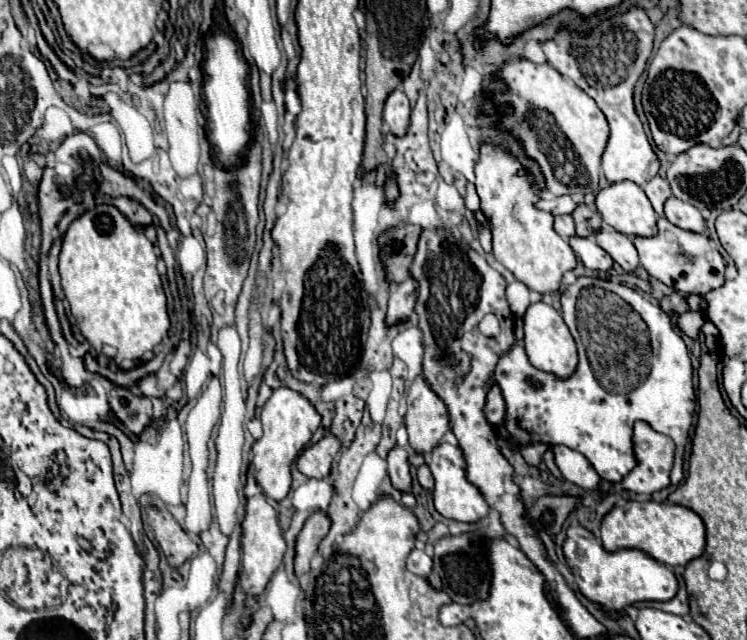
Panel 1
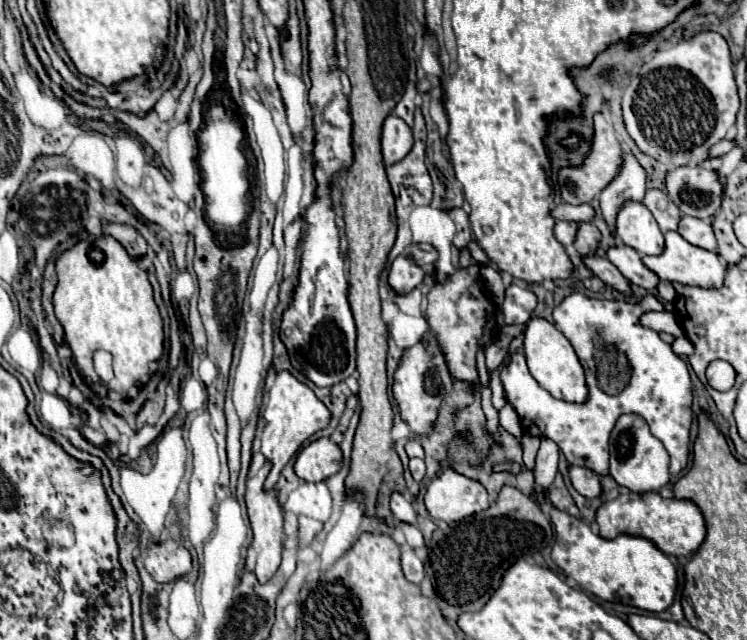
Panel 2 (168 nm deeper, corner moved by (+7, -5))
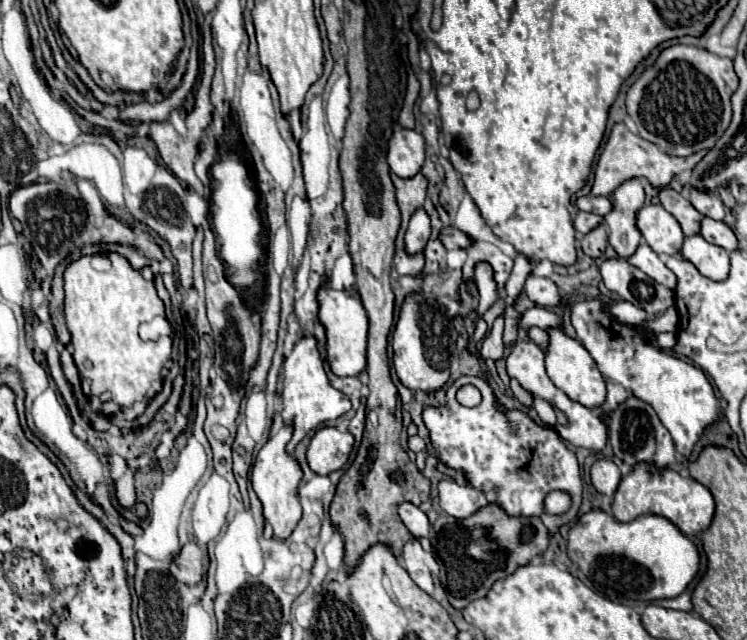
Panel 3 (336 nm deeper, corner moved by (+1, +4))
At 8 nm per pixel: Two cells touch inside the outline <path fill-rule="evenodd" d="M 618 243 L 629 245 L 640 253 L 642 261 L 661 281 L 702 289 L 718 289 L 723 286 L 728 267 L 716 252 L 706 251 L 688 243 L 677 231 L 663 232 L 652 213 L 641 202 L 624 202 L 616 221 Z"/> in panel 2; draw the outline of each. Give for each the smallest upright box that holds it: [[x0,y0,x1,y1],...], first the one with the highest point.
[[616,202,665,256],[641,231,728,289]]

